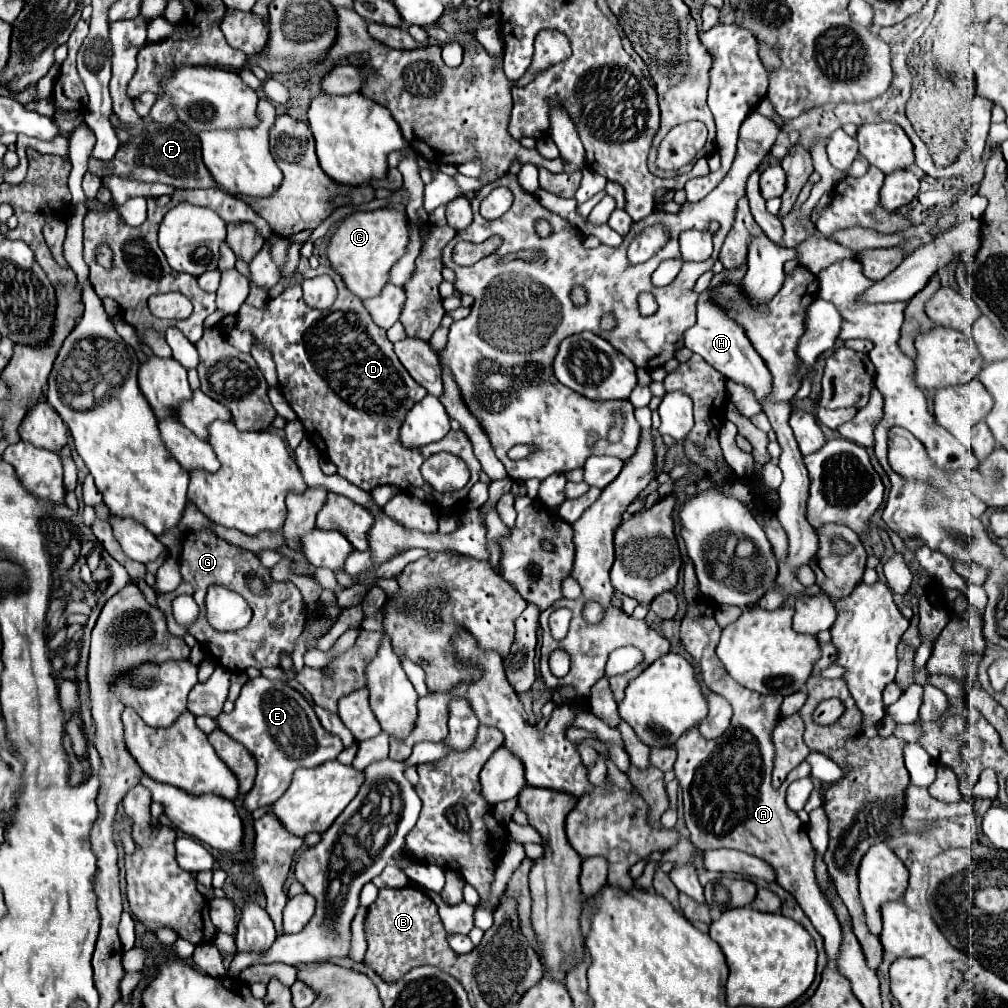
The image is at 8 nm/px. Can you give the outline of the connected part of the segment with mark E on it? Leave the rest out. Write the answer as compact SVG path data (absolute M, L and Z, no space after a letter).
M263 676L247 680L231 714L219 714L219 728L237 742L245 744L257 758L257 778L251 792L245 796L249 812L277 802L289 788L297 768L315 768L327 760L335 760L343 750L337 736L323 730L313 708L303 695L287 684L267 680Z

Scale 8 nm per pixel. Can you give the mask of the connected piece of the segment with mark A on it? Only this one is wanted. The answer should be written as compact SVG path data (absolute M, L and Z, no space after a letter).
M699 596L689 608L687 614L683 618L681 624L681 642L685 646L685 650L699 662L701 666L701 674L703 674L703 682L709 686L711 692L723 696L727 702L731 702L731 706L735 708L733 712L733 722L729 726L729 730L717 738L717 740L705 740L701 738L701 734L697 732L697 728L691 728L687 734L683 734L675 748L677 748L677 762L675 762L675 776L683 788L683 808L685 808L685 822L687 822L687 830L689 830L689 838L693 842L693 846L697 850L717 850L717 848L735 848L741 852L749 852L765 862L769 862L775 872L777 872L777 884L781 884L787 892L791 892L799 906L803 908L803 912L807 914L807 918L811 920L811 924L815 926L815 930L823 936L825 940L825 952L831 960L835 960L837 950L841 946L841 928L837 922L837 916L833 914L833 910L829 908L829 902L825 902L823 892L819 890L817 882L815 882L815 872L813 872L813 860L815 860L815 850L809 842L809 836L805 832L805 826L801 824L801 820L797 818L797 814L793 810L789 810L786 804L787 786L793 780L805 778L809 776L809 764L799 764L795 766L789 776L785 778L785 782L779 788L773 788L771 784L771 772L773 772L773 758L775 758L775 750L773 750L773 738L771 732L779 722L779 708L783 702L781 694L757 694L751 692L747 688L743 688L721 666L715 648L721 636L721 628L717 626L715 618L713 618L713 610L715 610L715 602L711 598Z

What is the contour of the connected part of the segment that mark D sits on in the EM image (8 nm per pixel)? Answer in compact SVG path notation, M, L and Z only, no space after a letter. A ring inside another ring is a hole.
M299 258L295 276L313 278L319 274L329 274L337 284L339 296L331 308L309 308L303 302L301 286L295 284L287 286L275 300L269 300L267 310L241 306L237 326L251 330L255 340L273 352L283 398L295 410L317 450L321 450L323 456L327 454L327 458L337 466L339 476L365 492L371 492L381 484L393 484L407 494L419 496L427 504L435 504L437 510L443 510L443 506L459 510L465 504L471 486L479 480L481 470L471 440L465 432L451 429L443 440L429 446L417 450L401 446L399 428L405 412L427 392L397 360L385 330L371 320L363 302L347 290L343 278L329 266L313 270L307 258ZM439 452L451 452L467 462L471 478L465 488L451 494L439 494L423 480L419 472L421 464Z

